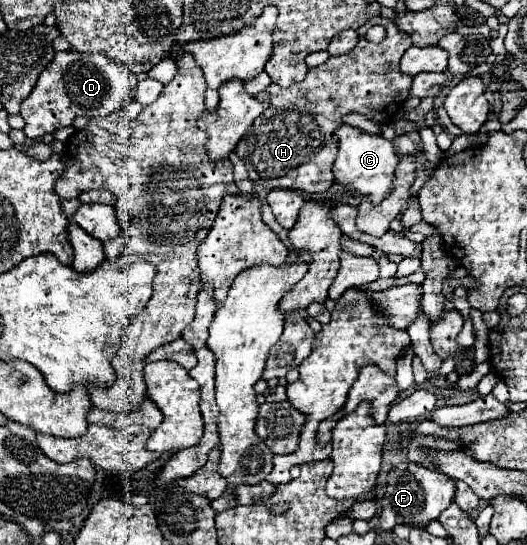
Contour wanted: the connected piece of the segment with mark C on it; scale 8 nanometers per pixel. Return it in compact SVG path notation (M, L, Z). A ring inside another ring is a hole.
M346 124L336 130L336 136L338 136L338 154L336 160L332 162L334 184L340 186L346 194L354 192L358 196L368 196L372 206L378 206L378 202L382 202L384 196L390 192L394 170L398 164L398 154L392 142L384 140L378 134L366 134Z

